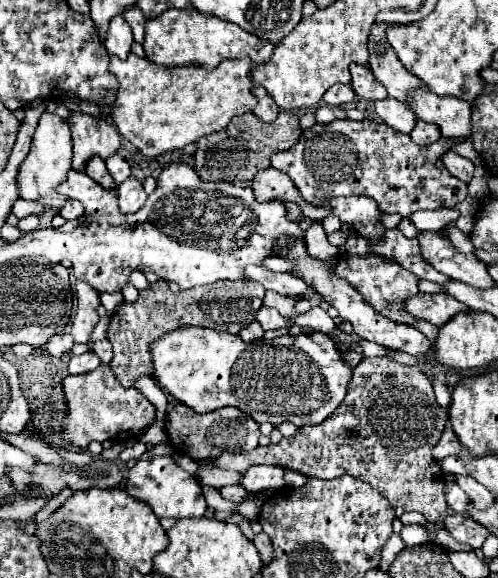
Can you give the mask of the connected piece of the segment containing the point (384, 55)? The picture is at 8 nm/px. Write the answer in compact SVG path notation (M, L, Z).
M373 24L369 34L369 68L375 74L375 78L387 88L391 98L397 98L399 102L407 102L407 92L413 88L421 88L423 82L409 74L393 48L387 44L385 38L385 26L389 24Z

